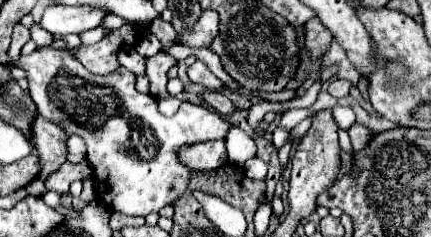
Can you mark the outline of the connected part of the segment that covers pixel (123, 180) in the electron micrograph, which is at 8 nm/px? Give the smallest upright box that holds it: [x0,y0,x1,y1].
[17,49,243,217]

